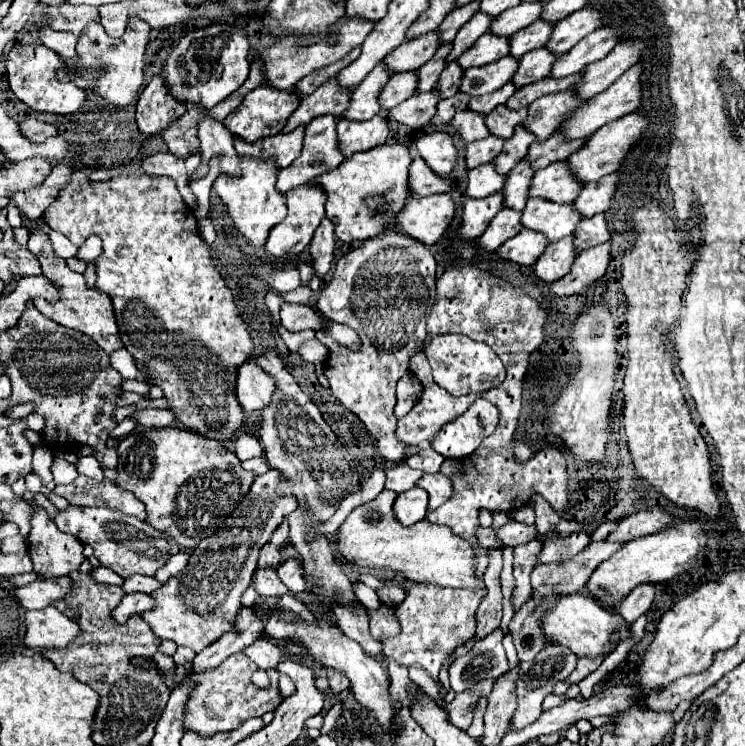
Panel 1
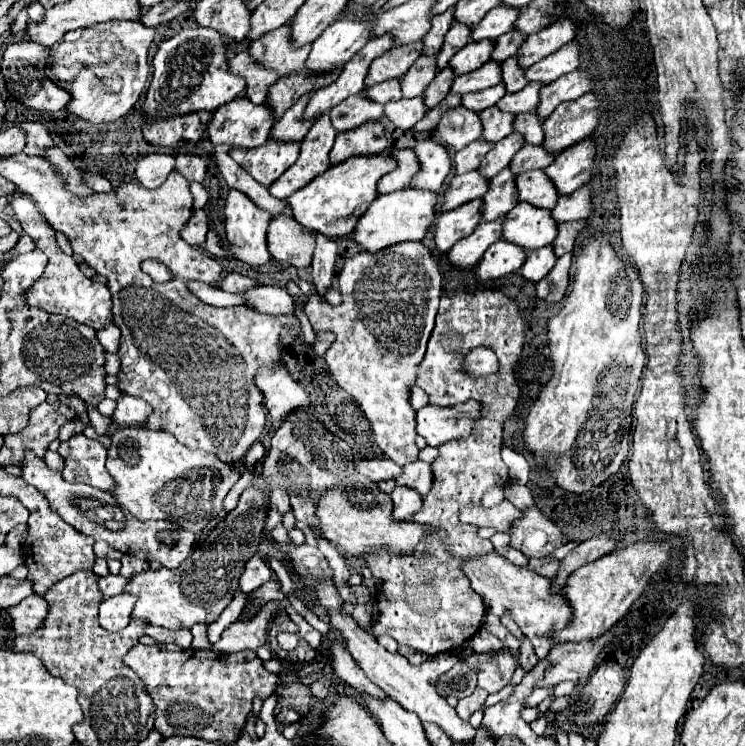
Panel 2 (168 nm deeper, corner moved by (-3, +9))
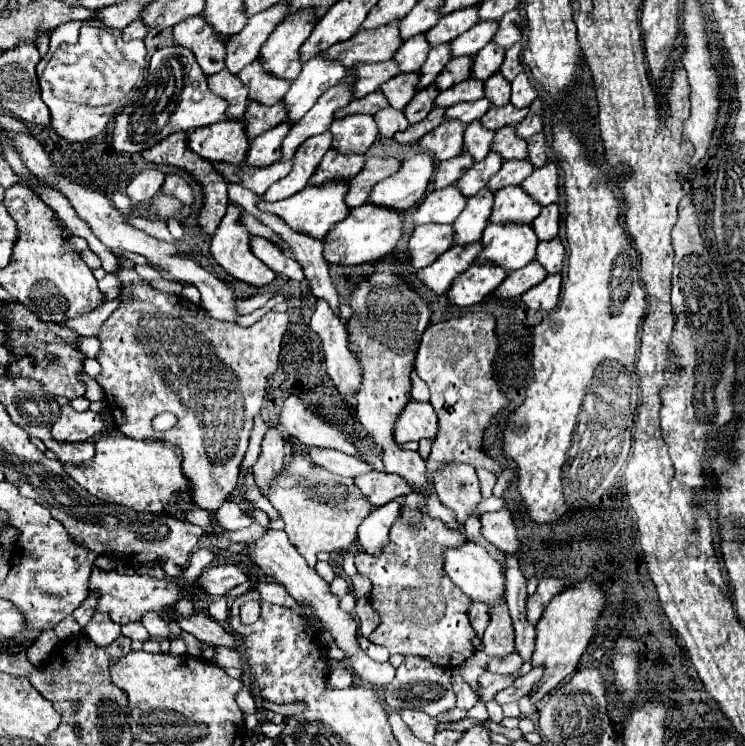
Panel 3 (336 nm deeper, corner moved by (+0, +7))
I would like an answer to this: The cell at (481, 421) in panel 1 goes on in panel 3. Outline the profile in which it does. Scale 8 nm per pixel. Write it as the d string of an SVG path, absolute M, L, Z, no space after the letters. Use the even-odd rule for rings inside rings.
M410 400L394 424L394 440L398 444L410 440L418 442L420 438L432 438L436 436L436 432L438 432L438 418L430 402Z

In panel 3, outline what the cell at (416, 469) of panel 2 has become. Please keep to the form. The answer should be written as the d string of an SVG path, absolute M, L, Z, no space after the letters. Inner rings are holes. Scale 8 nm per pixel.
M376 470L358 474L354 478L354 484L358 486L360 494L370 502L372 508L380 508L410 492L408 484L400 476L384 474L384 472L376 472Z

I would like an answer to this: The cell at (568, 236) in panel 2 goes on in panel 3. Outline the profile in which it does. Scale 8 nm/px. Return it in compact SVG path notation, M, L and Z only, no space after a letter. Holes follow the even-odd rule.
M554 238L552 242L540 242L536 260L546 268L548 274L560 274L564 264L564 246L560 238Z

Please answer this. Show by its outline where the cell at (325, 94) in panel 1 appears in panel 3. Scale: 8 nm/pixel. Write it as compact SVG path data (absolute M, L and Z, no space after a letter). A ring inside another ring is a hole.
M284 122L272 130L256 136L250 142L250 148L248 148L244 162L248 166L254 166L254 168L266 168L266 166L278 162L280 160L280 142L288 134L288 130L290 130L290 124Z

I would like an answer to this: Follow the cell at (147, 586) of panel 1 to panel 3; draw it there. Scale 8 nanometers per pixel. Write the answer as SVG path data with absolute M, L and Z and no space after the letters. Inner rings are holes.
M86 598L86 600L82 602L82 606L78 606L78 608L72 612L74 620L76 620L80 626L86 626L86 624L90 622L92 614L94 614L94 610L92 610L92 598Z

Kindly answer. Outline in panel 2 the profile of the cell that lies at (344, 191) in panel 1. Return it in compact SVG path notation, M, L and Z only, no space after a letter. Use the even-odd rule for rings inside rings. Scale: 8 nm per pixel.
M379 152L375 156L351 156L351 160L335 164L331 170L315 176L307 186L289 196L287 202L291 202L295 220L299 220L307 230L323 232L329 238L351 236L369 204L379 198L377 182L395 168L397 158L393 158L389 152Z

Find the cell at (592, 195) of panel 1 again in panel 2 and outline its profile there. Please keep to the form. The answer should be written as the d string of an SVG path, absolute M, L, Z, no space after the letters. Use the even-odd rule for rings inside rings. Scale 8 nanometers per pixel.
M583 184L579 190L561 196L557 206L551 210L555 220L567 222L567 220L581 220L593 216L593 190L591 184Z

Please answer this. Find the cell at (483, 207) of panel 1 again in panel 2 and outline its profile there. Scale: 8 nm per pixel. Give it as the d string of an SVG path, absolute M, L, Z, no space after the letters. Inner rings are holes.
M481 198L461 204L449 212L441 212L435 220L435 242L441 252L449 252L451 246L467 238L481 222Z

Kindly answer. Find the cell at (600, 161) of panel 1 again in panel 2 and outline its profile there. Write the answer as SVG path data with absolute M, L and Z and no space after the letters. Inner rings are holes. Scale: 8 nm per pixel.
M585 138L555 156L555 162L545 170L545 174L553 180L559 194L571 194L591 180L595 168L595 150L597 140Z

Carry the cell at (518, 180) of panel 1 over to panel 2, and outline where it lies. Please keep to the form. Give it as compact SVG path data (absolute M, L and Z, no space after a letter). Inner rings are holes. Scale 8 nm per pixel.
M507 166L501 170L495 178L491 178L491 186L487 190L487 196L483 196L483 220L495 220L503 214L507 214L517 202L519 202L519 192L515 184L515 174Z

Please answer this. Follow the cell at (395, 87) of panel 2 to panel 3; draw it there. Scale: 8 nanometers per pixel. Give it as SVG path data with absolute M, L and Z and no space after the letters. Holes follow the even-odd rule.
M380 90L360 98L360 100L352 100L346 108L340 108L334 112L334 118L344 118L350 114L376 114L378 110L386 108L388 100L384 98L384 94L380 94Z

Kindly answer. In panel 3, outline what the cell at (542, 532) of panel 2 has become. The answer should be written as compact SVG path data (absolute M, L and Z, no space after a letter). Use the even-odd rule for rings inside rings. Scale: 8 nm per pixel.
M506 508L480 516L480 522L482 522L482 536L490 544L494 544L506 554L516 554L520 542L516 540L516 524L512 522L512 516Z

